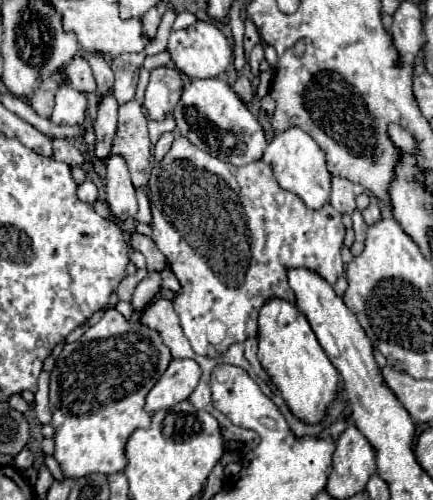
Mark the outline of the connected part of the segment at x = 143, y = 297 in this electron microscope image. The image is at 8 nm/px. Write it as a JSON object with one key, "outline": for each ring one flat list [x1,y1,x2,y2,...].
{"outline":[[153,272,149,278,145,278,145,280,137,286,137,290,135,290,135,294,133,294,133,300,131,300,133,308,135,308,135,310,143,310,143,308,157,296,159,286,161,286,159,272]]}

